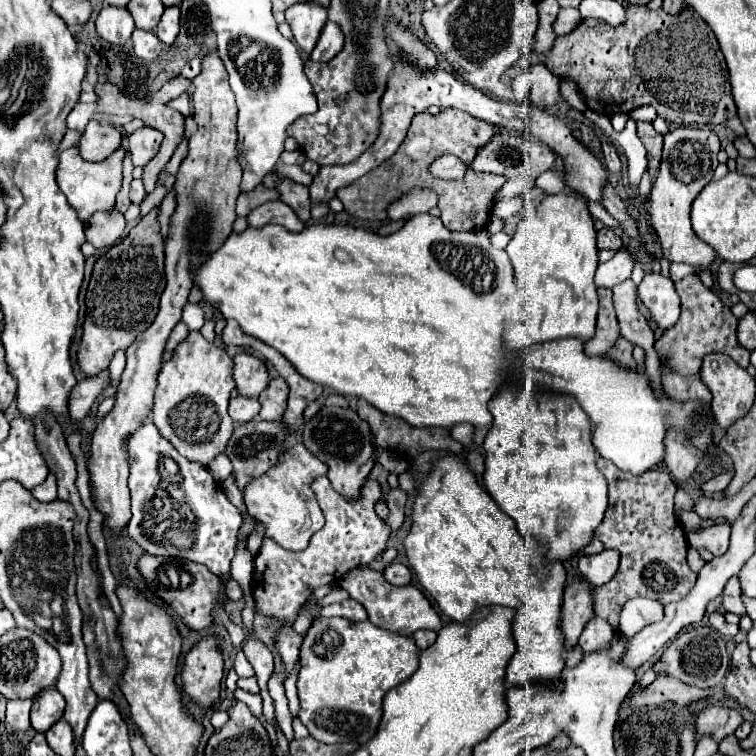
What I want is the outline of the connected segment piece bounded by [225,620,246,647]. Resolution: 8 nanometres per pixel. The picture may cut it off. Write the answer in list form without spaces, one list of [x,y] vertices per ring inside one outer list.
[[[231,620],[227,626],[225,625],[225,627],[227,628],[227,631],[229,633],[233,645],[236,647],[241,647],[241,640],[245,640],[246,638],[244,629],[234,624]]]

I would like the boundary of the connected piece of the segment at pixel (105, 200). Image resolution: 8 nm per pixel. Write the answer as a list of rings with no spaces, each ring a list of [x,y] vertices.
[[[78,146],[68,148],[66,152],[60,154],[60,164],[56,170],[56,180],[64,196],[68,198],[70,206],[78,212],[80,220],[86,222],[96,210],[108,210],[114,206],[116,194],[122,186],[122,160],[126,156],[126,146],[120,146],[112,158],[106,158],[102,162],[86,162],[78,154]]]

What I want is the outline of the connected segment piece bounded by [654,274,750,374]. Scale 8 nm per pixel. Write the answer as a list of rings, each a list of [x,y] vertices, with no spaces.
[[[694,274],[674,282],[674,286],[682,300],[682,314],[680,314],[680,320],[670,330],[666,330],[660,336],[660,340],[654,344],[658,356],[668,358],[668,362],[672,362],[672,366],[676,366],[676,370],[680,370],[680,374],[700,374],[704,356],[712,354],[712,352],[728,354],[730,358],[734,358],[734,362],[738,366],[748,368],[750,350],[742,348],[736,340],[738,320],[730,312],[730,308],[724,306],[722,300],[710,288],[706,288],[702,284],[702,280]]]

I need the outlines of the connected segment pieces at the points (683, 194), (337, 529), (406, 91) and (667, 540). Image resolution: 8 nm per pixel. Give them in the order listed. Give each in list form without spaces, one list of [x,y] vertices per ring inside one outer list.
[[[676,128],[668,132],[664,136],[662,164],[650,194],[652,224],[658,232],[664,258],[668,262],[692,266],[694,274],[708,270],[716,256],[714,250],[694,234],[690,226],[690,204],[700,194],[700,190],[712,180],[712,174],[718,166],[716,160],[718,150],[720,150],[720,140],[708,128]]]
[[[320,476],[312,482],[312,490],[318,496],[318,504],[324,512],[326,524],[322,530],[318,530],[310,546],[304,552],[288,552],[270,538],[262,538],[260,552],[256,554],[256,572],[254,572],[254,588],[252,596],[256,600],[256,610],[260,616],[268,620],[278,620],[282,626],[276,630],[274,644],[282,658],[284,676],[292,672],[296,666],[296,658],[300,652],[302,636],[294,632],[292,624],[300,612],[300,606],[306,602],[306,598],[312,594],[312,590],[320,584],[336,584],[342,580],[342,576],[356,568],[366,566],[374,558],[378,558],[386,550],[386,542],[390,536],[390,526],[374,512],[376,500],[384,496],[384,488],[378,480],[368,478],[360,490],[360,498],[344,498],[332,490],[332,484],[328,482],[328,476]]]
[[[396,48],[394,54],[394,68],[390,72],[388,78],[388,90],[382,96],[380,102],[380,110],[382,110],[382,124],[380,124],[380,134],[376,138],[376,142],[354,162],[344,164],[344,166],[324,166],[318,170],[318,174],[314,176],[314,182],[310,184],[310,196],[312,202],[328,202],[336,196],[336,190],[340,186],[352,184],[354,180],[358,180],[360,176],[368,174],[370,170],[374,170],[376,166],[380,166],[388,156],[392,156],[398,146],[404,142],[410,122],[418,112],[428,110],[432,104],[436,104],[438,108],[458,108],[464,110],[468,114],[472,114],[478,120],[484,120],[488,124],[496,124],[500,128],[506,130],[514,130],[518,134],[524,136],[534,136],[540,142],[546,142],[562,160],[564,160],[564,168],[566,168],[566,182],[578,190],[580,194],[584,194],[590,200],[600,202],[602,198],[602,186],[604,180],[608,178],[608,172],[602,168],[602,164],[572,136],[570,128],[556,118],[554,114],[534,108],[534,106],[520,106],[520,104],[512,104],[512,102],[500,102],[494,100],[490,96],[486,96],[484,92],[468,86],[462,80],[456,80],[452,74],[444,72],[442,68],[430,68],[430,70],[422,70],[418,64],[408,60],[408,54],[402,48]]]
[[[598,458],[598,468],[608,480],[608,508],[606,508],[604,520],[596,528],[594,536],[604,544],[604,548],[616,548],[622,558],[620,558],[620,568],[618,568],[616,576],[610,582],[606,582],[604,586],[594,590],[594,612],[596,612],[596,616],[604,618],[614,628],[614,632],[620,632],[618,618],[620,618],[620,610],[622,610],[624,602],[628,602],[630,598],[638,598],[638,596],[652,598],[662,604],[680,602],[680,598],[686,598],[688,590],[692,590],[692,586],[696,584],[696,574],[686,564],[688,544],[686,544],[684,530],[674,516],[676,484],[668,476],[668,472],[648,470],[648,472],[636,476],[636,474],[618,470],[616,464],[608,462],[606,458]]]

